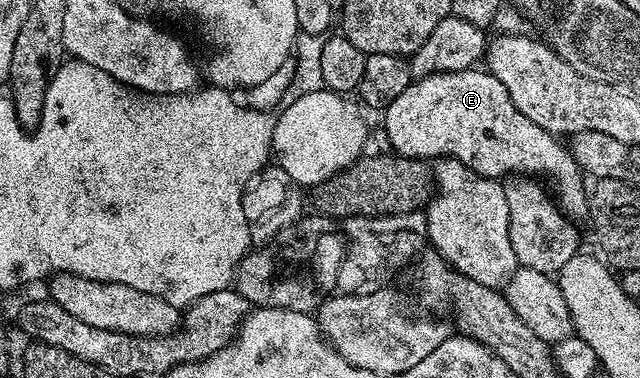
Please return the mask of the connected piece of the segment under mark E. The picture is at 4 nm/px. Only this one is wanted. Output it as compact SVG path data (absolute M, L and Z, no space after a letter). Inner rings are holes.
M483 68L416 77L398 99L388 104L382 117L384 133L395 156L413 159L453 157L474 172L493 179L503 178L509 171L516 175L544 173L543 180L556 188L554 201L565 218L588 216L589 190L586 185L584 189L584 170L571 152L556 142L559 140L553 134L538 127L538 123L530 123L530 119L514 107L510 91L498 83L493 73Z

